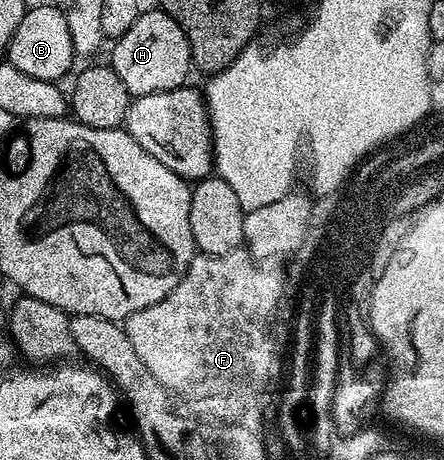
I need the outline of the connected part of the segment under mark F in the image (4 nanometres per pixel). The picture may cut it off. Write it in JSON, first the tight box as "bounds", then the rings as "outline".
{"bounds":[124,248,284,422],"outline":[[[245,248],[226,254],[195,253],[185,274],[162,300],[124,319],[128,340],[132,340],[136,356],[144,360],[144,368],[148,368],[175,399],[183,398],[207,419],[223,422],[241,419],[241,414],[261,396],[262,389],[270,382],[270,373],[274,370],[270,325],[276,322],[272,300],[283,290],[284,282],[276,271],[266,266],[269,265],[255,261]]]}

